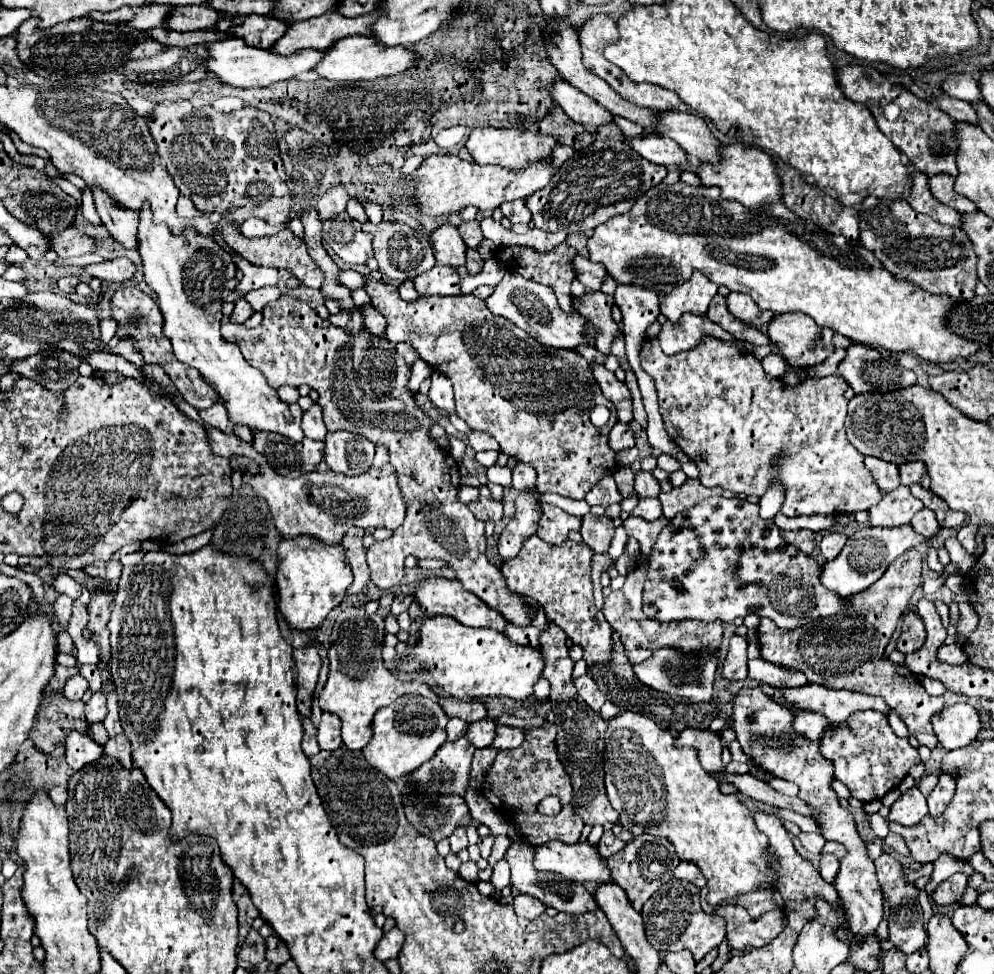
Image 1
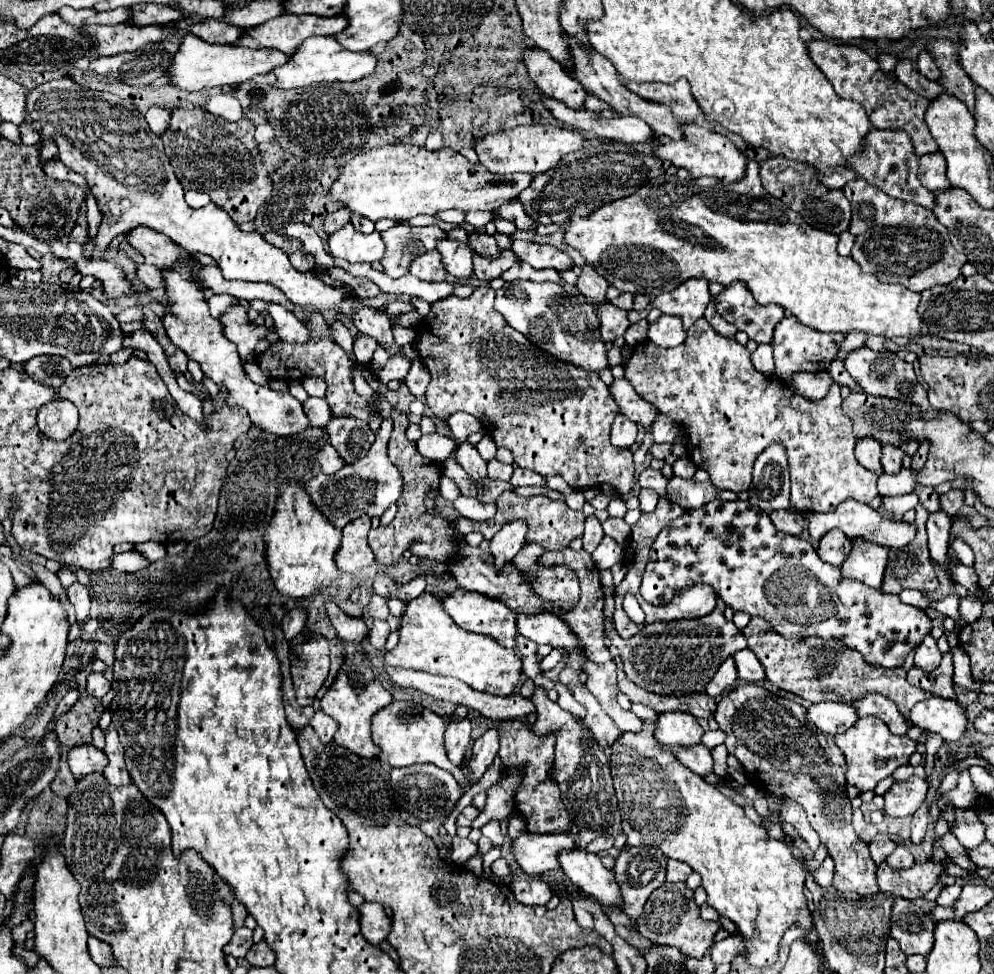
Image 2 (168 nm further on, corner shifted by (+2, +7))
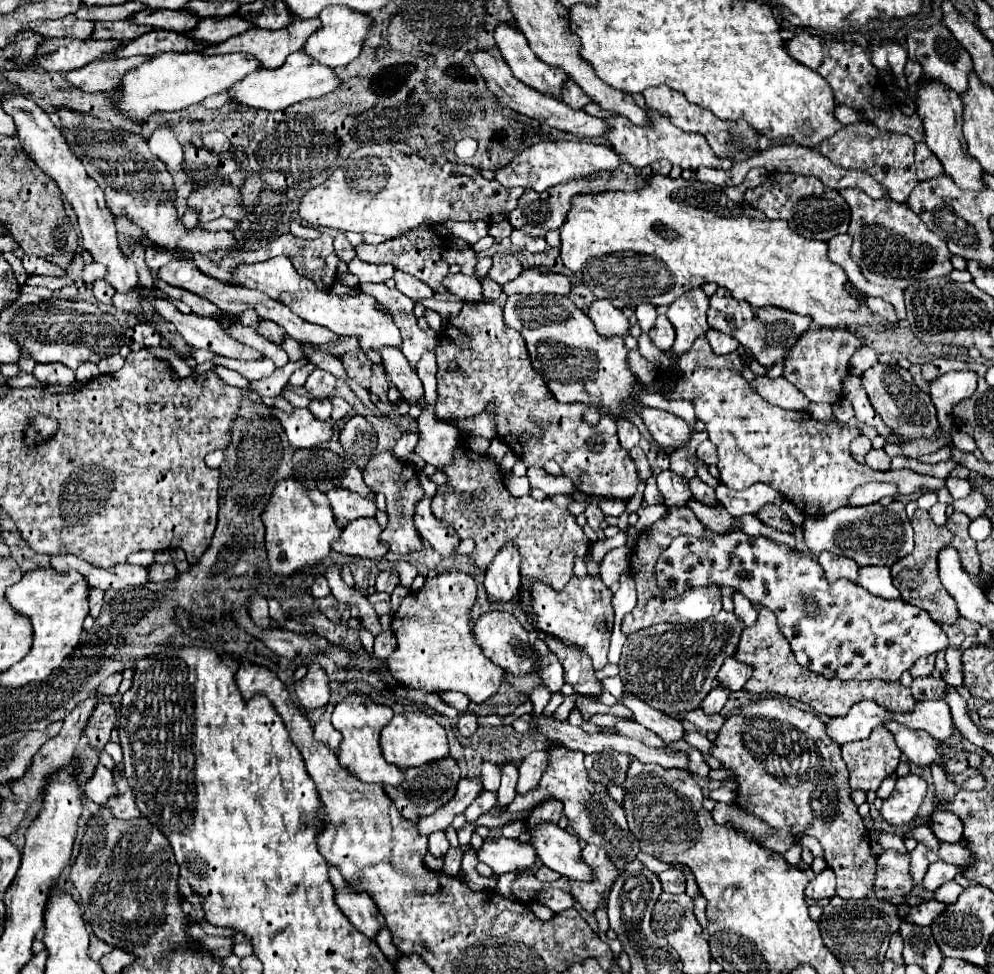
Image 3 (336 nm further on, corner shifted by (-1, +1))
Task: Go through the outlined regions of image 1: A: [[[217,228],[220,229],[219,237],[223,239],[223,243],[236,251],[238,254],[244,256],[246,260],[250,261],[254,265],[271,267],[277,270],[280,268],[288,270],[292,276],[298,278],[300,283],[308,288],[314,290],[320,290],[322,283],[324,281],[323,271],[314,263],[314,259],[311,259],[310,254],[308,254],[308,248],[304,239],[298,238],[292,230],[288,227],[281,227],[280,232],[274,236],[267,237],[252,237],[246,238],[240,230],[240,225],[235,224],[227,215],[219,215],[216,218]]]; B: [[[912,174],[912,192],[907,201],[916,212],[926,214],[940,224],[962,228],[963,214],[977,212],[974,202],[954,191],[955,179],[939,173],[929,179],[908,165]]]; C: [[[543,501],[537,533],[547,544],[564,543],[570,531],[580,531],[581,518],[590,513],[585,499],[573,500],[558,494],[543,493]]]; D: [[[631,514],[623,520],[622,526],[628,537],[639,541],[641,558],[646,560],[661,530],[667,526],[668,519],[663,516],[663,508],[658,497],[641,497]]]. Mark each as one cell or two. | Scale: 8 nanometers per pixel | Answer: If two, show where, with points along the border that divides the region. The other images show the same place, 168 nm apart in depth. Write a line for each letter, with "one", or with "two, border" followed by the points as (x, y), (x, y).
A: one
B: two, border (928, 179), (927, 185), (933, 196), (941, 203), (952, 207), (962, 214)
C: two, border (544, 502), (553, 503), (580, 519)
D: two, border (632, 515), (650, 521), (660, 515), (662, 516)

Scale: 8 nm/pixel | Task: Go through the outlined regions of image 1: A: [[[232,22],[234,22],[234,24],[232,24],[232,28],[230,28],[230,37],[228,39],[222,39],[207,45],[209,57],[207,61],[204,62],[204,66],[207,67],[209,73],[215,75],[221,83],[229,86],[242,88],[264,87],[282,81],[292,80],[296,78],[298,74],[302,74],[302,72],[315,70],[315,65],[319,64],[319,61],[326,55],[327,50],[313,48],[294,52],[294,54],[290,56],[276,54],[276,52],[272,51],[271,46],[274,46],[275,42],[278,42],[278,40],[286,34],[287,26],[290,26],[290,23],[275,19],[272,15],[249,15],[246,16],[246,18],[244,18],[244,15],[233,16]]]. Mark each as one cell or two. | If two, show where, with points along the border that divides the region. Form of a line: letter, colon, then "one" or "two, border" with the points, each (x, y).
A: two, border (230, 36), (237, 36), (250, 46), (270, 49)

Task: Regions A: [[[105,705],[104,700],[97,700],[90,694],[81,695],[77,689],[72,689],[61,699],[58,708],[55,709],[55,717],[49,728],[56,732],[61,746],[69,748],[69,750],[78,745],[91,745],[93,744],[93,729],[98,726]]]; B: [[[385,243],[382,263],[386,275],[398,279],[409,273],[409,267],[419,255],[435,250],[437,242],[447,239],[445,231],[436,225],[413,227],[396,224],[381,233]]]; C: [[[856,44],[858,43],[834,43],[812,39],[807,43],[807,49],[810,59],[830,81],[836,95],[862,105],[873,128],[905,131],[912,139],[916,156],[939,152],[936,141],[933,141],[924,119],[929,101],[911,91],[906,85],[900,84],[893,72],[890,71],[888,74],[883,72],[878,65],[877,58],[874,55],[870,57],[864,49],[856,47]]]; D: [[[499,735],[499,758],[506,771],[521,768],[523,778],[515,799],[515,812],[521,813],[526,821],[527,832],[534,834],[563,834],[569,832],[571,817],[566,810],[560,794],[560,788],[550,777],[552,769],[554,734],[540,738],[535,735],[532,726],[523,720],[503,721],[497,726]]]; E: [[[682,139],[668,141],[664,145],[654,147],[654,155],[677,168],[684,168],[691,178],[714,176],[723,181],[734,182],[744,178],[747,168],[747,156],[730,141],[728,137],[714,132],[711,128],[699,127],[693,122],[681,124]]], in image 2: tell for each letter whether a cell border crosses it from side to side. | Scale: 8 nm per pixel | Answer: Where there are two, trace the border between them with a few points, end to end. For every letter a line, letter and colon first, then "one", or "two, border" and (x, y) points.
A: two, border (82, 695), (67, 710), (55, 717)
B: one
C: one
D: one
E: one

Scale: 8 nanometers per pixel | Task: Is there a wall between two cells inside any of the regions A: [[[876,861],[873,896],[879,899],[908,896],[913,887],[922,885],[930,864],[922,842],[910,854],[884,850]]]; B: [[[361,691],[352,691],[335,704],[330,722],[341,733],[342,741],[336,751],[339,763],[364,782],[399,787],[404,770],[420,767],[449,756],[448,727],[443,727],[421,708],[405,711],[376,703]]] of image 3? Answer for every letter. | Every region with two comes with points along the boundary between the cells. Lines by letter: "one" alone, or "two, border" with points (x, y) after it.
A: two, border (910, 854), (909, 871), (915, 885)
B: two, border (396, 711), (380, 729), (378, 743), (382, 756), (403, 770)

